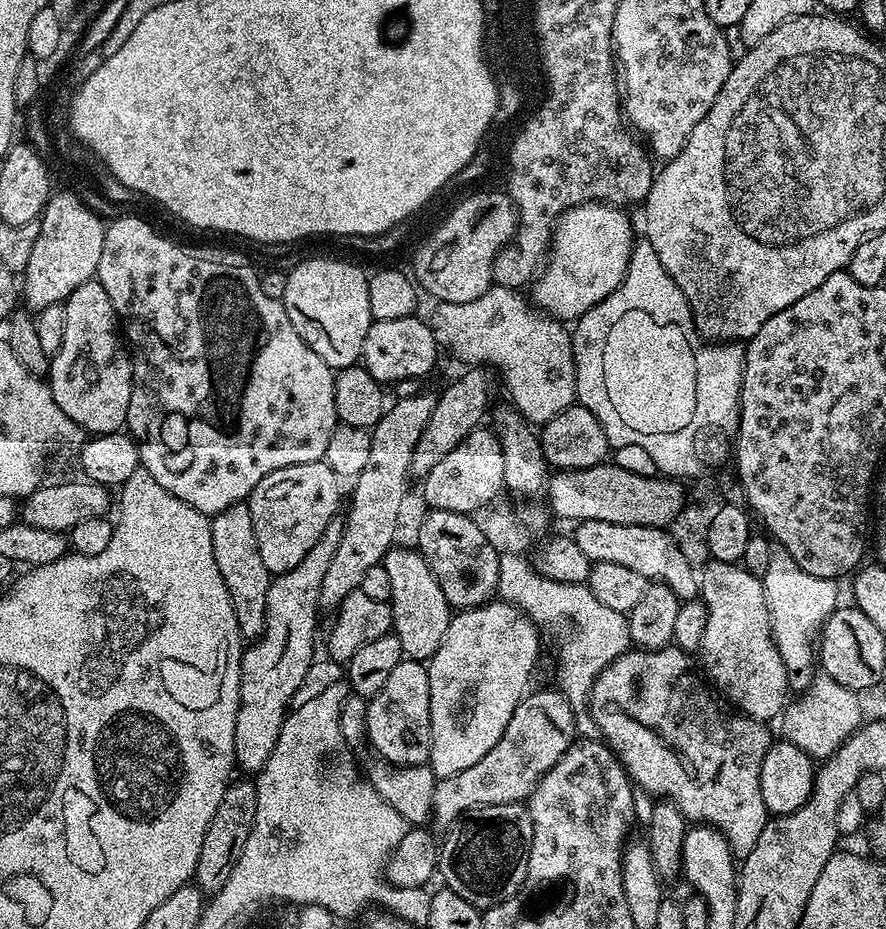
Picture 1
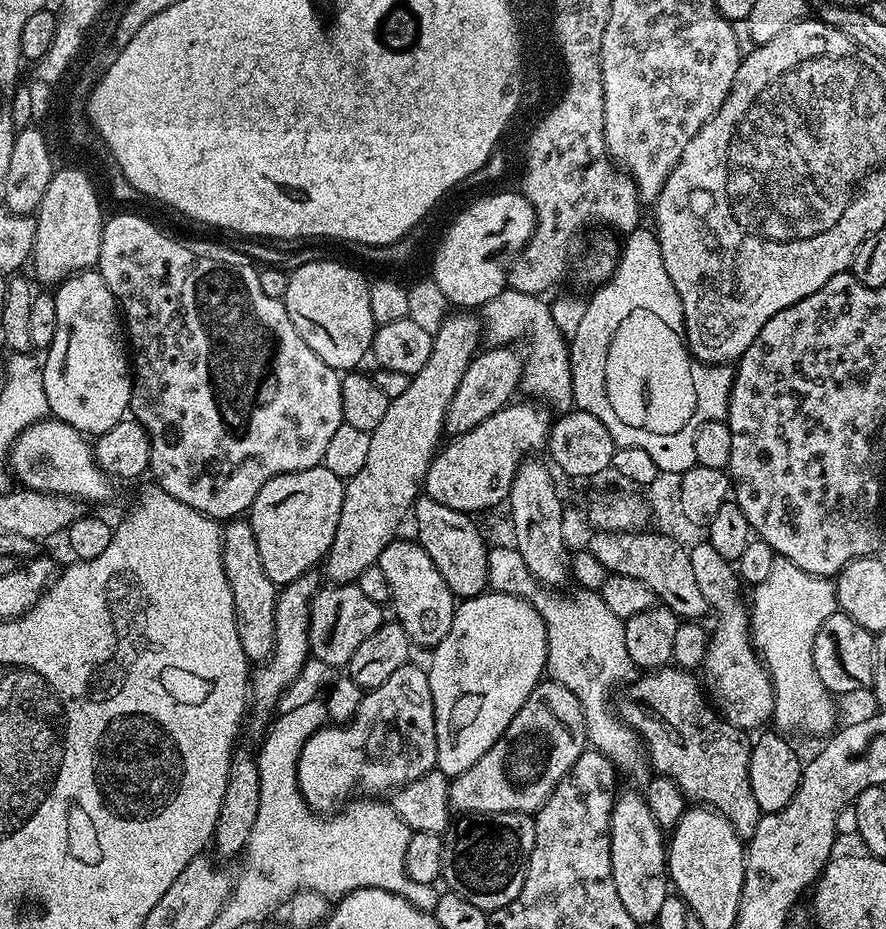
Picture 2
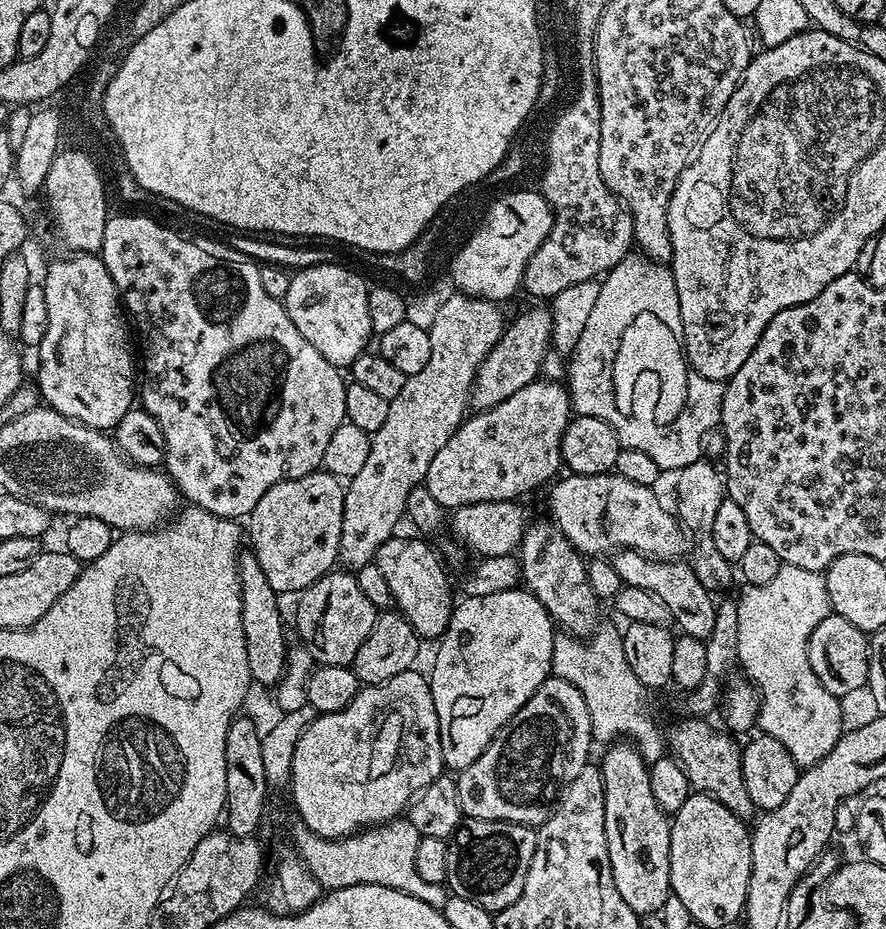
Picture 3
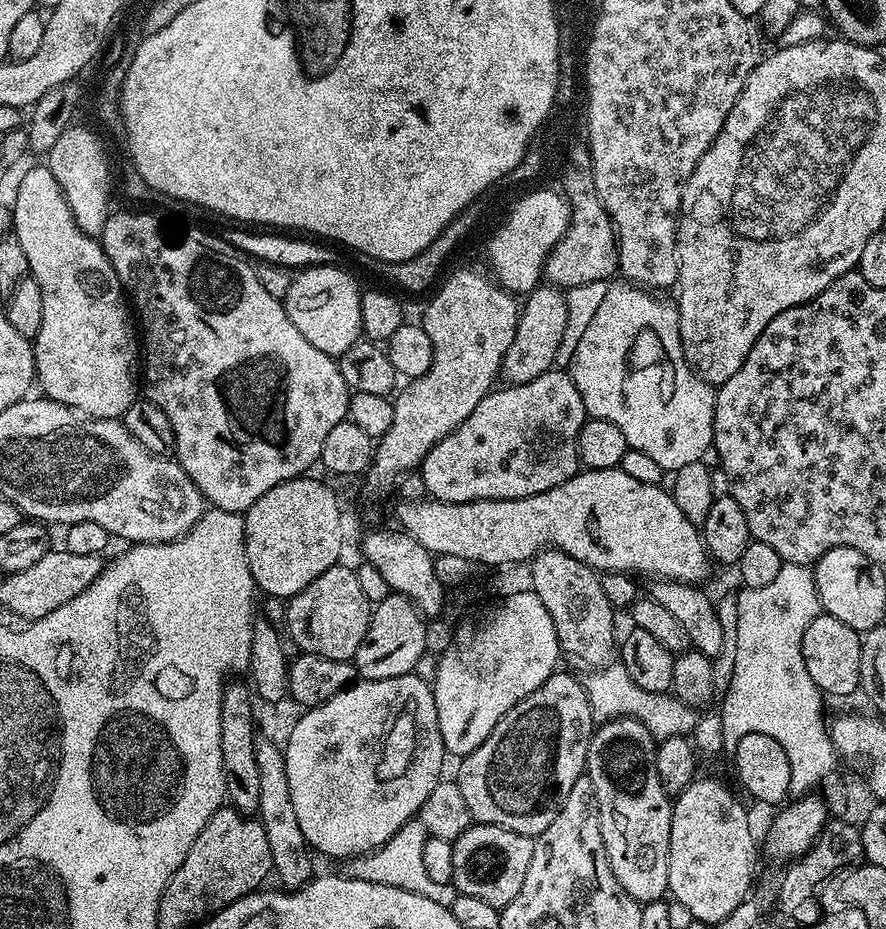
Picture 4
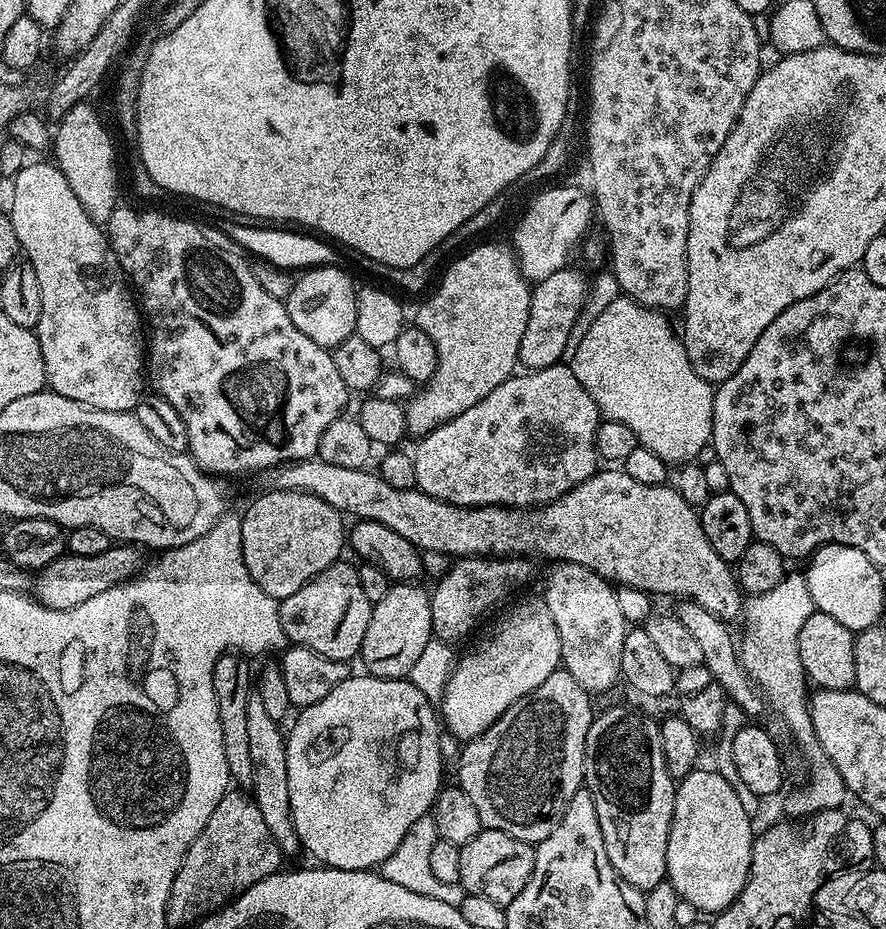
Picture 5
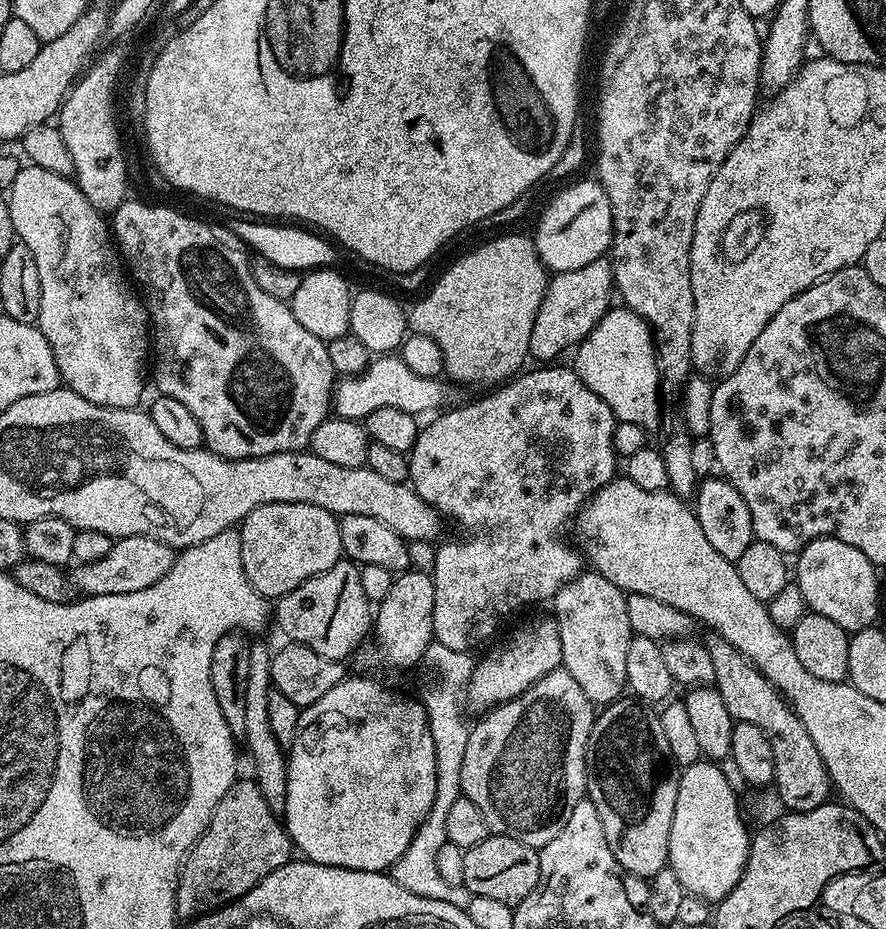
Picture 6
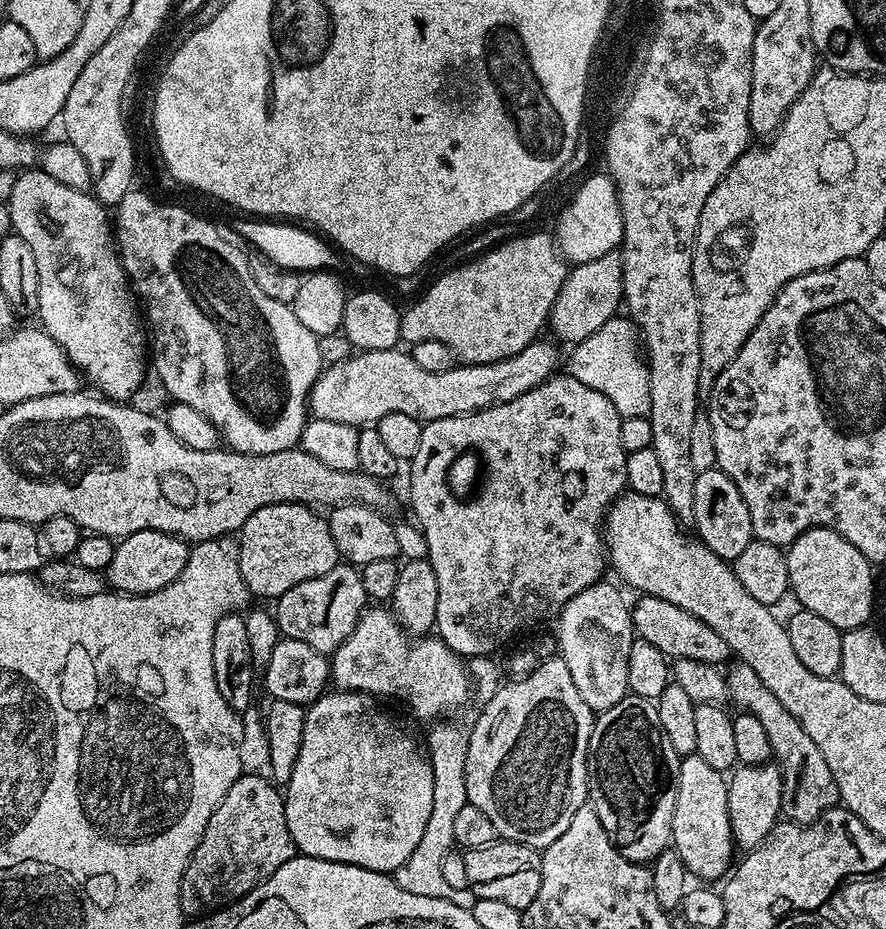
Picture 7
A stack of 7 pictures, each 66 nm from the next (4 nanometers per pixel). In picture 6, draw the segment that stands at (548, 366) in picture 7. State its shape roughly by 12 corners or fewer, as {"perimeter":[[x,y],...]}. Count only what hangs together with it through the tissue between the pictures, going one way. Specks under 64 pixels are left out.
{"perimeter":[[380,354],[335,385],[334,412],[359,421],[395,406],[445,407],[443,379]]}

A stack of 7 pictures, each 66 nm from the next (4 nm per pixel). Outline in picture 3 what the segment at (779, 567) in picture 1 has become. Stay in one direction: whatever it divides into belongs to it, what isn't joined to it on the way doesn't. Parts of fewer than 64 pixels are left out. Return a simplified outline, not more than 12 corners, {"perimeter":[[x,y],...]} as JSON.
{"perimeter":[[781,564],[738,593],[737,661],[758,728],[797,769],[845,731],[810,670],[832,603],[823,575]]}

